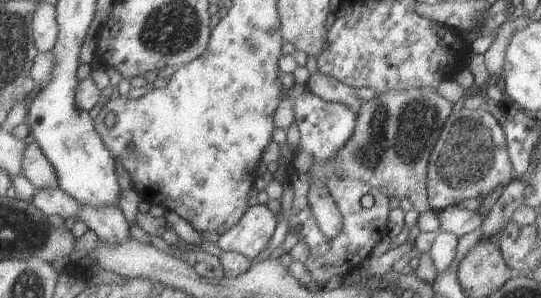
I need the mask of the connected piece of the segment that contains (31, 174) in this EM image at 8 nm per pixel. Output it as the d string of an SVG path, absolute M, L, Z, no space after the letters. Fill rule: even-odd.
M29 140L24 155L23 176L27 177L37 189L57 189L60 187L60 177L53 162L45 155L41 146Z

